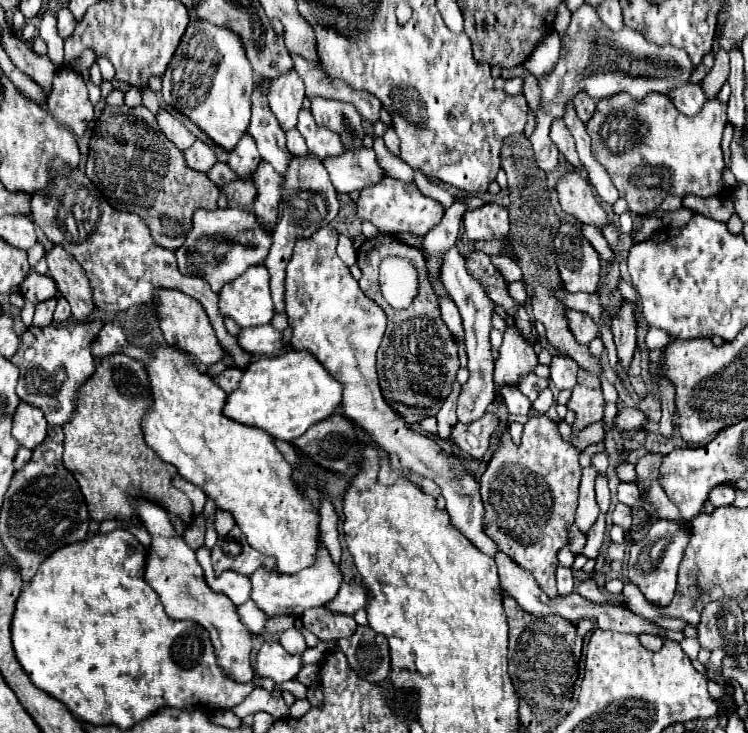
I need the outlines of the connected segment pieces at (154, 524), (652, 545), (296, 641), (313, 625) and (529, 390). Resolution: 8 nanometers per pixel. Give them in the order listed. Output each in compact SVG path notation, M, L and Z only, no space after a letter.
M143 500L135 504L135 510L137 510L139 520L151 534L151 550L147 554L145 580L159 594L165 606L165 612L175 620L193 620L205 626L215 644L219 668L235 682L249 682L255 676L253 662L251 662L253 634L247 630L247 626L243 626L243 622L239 622L237 606L225 594L215 594L207 586L203 578L203 568L199 566L195 552L175 532L169 520L169 512L163 506Z
M657 520L647 532L647 536L631 546L627 560L627 576L631 582L639 586L639 590L645 594L649 602L655 602L659 606L667 606L671 602L677 586L679 564L685 556L689 536L691 536L689 524L679 524L673 520Z
M293 626L293 628L289 628L289 630L285 630L285 632L281 634L279 642L281 642L281 644L283 644L283 648L285 648L287 652L291 652L291 654L301 654L301 652L307 648L305 638L303 638L303 634L301 634L301 630L297 630L295 626Z
M323 606L319 608L311 608L305 610L303 616L303 626L307 630L311 630L317 638L325 640L329 650L335 650L335 640L351 636L357 628L357 622L353 616L347 614L327 614L327 610L323 610Z
M529 374L519 380L519 390L533 402L539 394L548 387L548 380L541 380L535 374Z

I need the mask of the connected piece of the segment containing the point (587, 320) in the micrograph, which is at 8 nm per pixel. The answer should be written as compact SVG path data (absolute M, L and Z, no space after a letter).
M569 310L567 318L569 318L569 328L579 344L589 344L593 338L599 336L599 328L589 314Z

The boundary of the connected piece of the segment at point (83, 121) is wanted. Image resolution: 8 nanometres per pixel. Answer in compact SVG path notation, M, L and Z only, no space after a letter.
M63 66L55 72L55 82L47 100L47 110L51 116L55 116L59 122L69 126L77 136L83 136L93 122L93 104L89 102L89 92L85 86L85 80L81 74L77 74L73 68Z

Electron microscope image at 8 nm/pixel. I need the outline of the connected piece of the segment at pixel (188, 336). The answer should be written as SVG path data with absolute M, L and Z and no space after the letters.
M159 290L153 298L157 302L157 310L159 310L159 326L163 330L163 336L167 340L169 346L177 346L183 352L187 352L189 356L193 356L197 362L211 366L217 362L225 362L225 366L233 366L233 358L223 350L223 346L219 344L215 330L207 318L205 308L199 304L199 300L179 292L179 290Z

